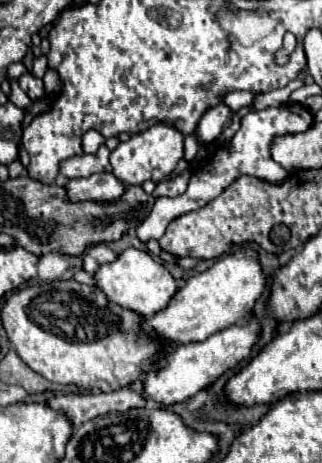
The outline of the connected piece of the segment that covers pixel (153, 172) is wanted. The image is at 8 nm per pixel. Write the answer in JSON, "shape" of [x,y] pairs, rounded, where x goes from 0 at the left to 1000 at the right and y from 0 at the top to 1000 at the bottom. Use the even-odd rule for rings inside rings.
{"shape":[[[484,268],[466,272],[460,281],[435,285],[435,289],[410,289],[398,307],[373,307],[348,328],[342,328],[342,354],[354,376],[404,397],[447,397],[453,389],[472,393],[497,393],[503,384],[516,384],[547,354],[559,350],[571,333],[571,294],[534,276],[534,272],[509,272],[509,268]]]}

